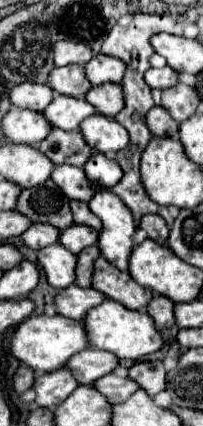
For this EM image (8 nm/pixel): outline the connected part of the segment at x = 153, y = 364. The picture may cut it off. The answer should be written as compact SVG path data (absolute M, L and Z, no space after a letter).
M139 361L129 369L129 377L139 383L147 393L157 395L165 389L165 367L161 361Z

